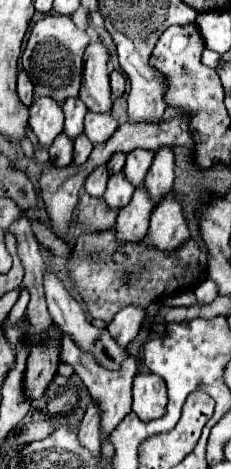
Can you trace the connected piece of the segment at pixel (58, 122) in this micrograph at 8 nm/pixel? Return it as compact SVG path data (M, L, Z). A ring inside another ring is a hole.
M35 97L29 107L29 125L43 147L49 147L53 139L63 131L63 109L51 97Z

